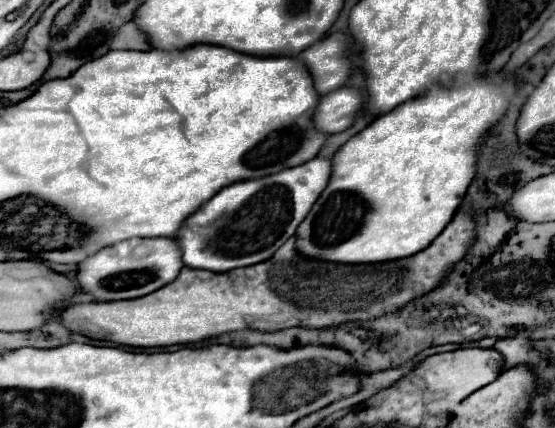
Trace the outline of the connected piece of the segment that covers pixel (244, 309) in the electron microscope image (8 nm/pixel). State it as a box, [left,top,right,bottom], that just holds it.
[59,210,475,348]

